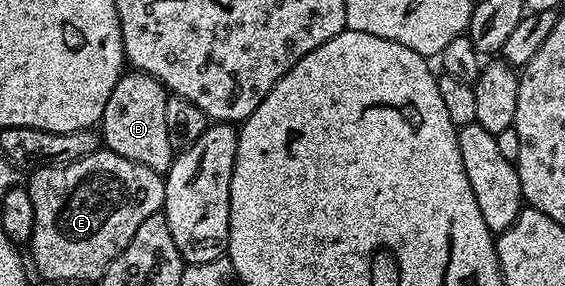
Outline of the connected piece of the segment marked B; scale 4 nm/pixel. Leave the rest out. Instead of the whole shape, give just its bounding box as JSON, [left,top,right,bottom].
[102,69,174,175]

